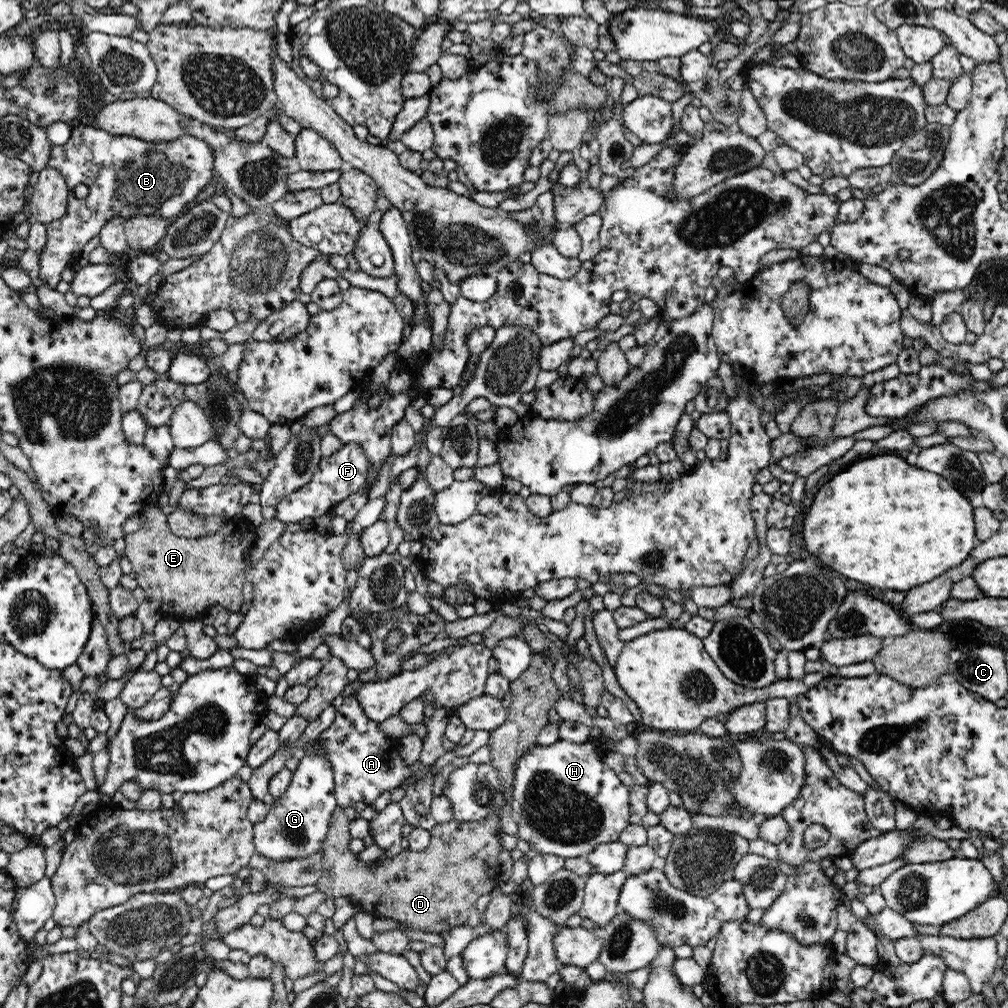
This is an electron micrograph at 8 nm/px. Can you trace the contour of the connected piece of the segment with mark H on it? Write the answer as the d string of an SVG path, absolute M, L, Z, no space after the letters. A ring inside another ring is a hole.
M560 738L550 746L534 744L522 752L512 770L511 812L518 825L517 836L539 853L564 859L587 856L598 844L619 840L631 823L630 787L622 784L616 772L604 764L606 752L608 750L598 738L590 738L582 744Z

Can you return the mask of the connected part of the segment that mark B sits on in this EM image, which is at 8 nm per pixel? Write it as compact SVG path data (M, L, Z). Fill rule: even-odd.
M76 123L71 126L68 142L62 146L53 146L49 167L62 174L71 193L68 197L66 214L45 224L47 240L43 250L38 253L40 268L37 278L42 284L54 290L62 280L62 272L79 262L84 245L91 238L99 236L100 230L112 214L119 214L125 219L138 213L157 214L162 218L173 220L186 210L184 206L194 200L196 194L210 182L214 164L209 145L191 135L184 136L176 142L153 144L132 136L112 135L97 126L82 126ZM79 185L88 187L88 194L84 198L76 197L74 194L74 188Z

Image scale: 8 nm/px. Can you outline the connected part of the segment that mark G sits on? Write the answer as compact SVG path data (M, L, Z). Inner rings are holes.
M314 741L309 747L306 747L300 754L299 764L293 772L292 780L286 788L286 792L275 799L275 802L269 806L266 818L253 825L253 843L258 855L262 855L274 861L286 861L296 858L305 858L321 850L324 844L325 836L328 832L328 822L338 805L335 797L335 778L331 769L327 752L323 744Z

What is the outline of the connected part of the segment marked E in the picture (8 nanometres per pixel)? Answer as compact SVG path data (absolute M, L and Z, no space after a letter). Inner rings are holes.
M157 507L145 508L142 514L144 524L136 532L125 534L125 552L131 562L131 570L135 574L138 585L144 589L147 600L153 605L170 606L173 615L184 614L189 618L198 618L214 605L225 607L230 612L241 610L244 602L243 590L249 574L246 562L234 554L230 556L230 542L224 532L216 531L213 535L198 538L182 538L172 534L166 515Z

